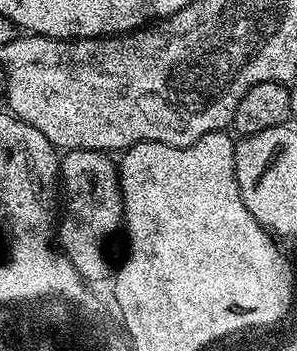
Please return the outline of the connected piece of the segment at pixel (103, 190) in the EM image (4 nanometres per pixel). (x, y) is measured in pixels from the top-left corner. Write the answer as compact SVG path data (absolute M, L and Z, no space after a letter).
M69 150L59 160L59 182L61 194L67 199L61 202L61 217L57 222L57 246L65 257L73 264L75 271L84 283L108 281L107 258L103 255L103 249L107 241L123 225L123 197L119 187L119 171L114 161L110 162L108 155L102 150Z

